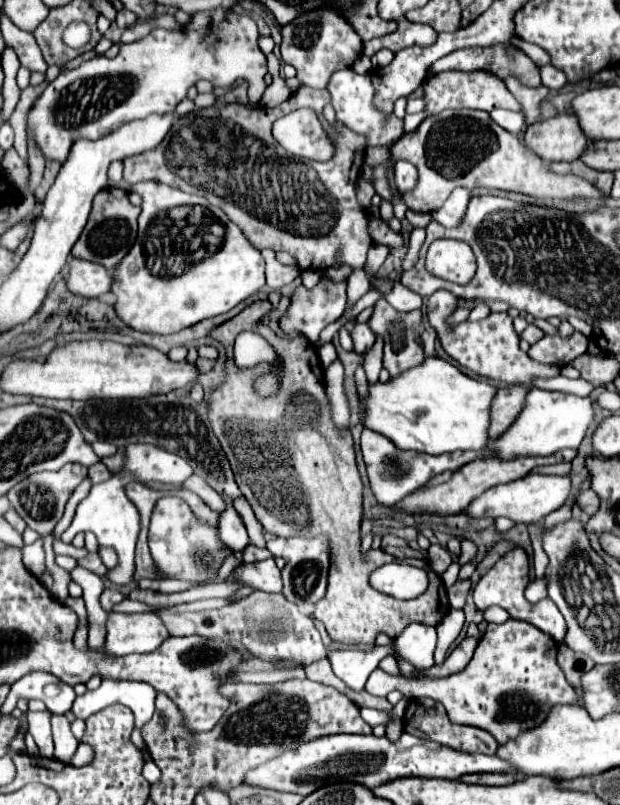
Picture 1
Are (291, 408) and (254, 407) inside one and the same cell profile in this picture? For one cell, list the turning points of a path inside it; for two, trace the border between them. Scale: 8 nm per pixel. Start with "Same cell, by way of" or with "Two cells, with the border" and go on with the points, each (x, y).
Same cell, by way of (288, 415)

